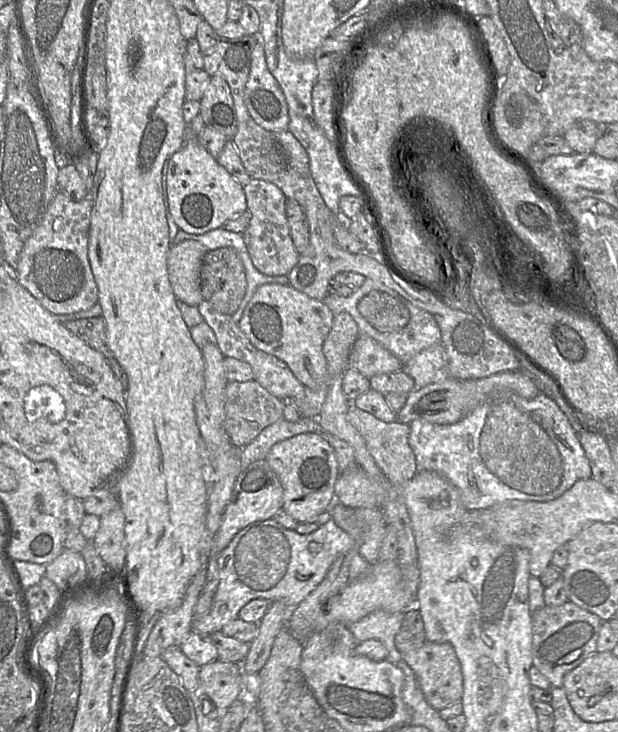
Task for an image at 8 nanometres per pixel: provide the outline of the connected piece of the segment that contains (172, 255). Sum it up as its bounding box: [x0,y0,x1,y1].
[167,240,208,307]

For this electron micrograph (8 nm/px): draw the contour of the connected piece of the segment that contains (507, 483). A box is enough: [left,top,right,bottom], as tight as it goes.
[408,392,591,510]

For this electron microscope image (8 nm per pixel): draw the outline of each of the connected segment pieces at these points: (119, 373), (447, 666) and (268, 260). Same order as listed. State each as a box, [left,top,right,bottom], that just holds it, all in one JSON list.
[[62,316,128,401],[401,641,463,711],[242,179,299,276]]

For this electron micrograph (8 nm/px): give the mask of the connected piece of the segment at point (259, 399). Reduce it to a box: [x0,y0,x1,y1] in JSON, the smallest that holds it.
[224,380,284,448]

